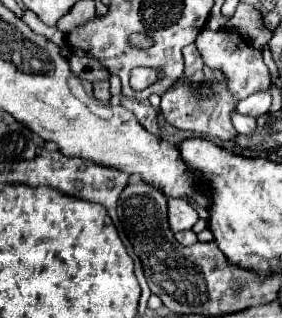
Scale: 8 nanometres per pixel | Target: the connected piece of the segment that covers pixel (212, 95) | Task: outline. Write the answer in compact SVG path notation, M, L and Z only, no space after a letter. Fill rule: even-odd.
M195 45L183 47L183 57L185 57L185 75L173 87L161 97L161 113L167 123L171 123L177 129L193 131L207 135L211 139L221 139L221 141L231 141L237 137L235 127L231 125L231 113L235 111L233 95L229 95L229 89L225 87L225 79L217 75L217 71L209 71L203 67L201 55Z

